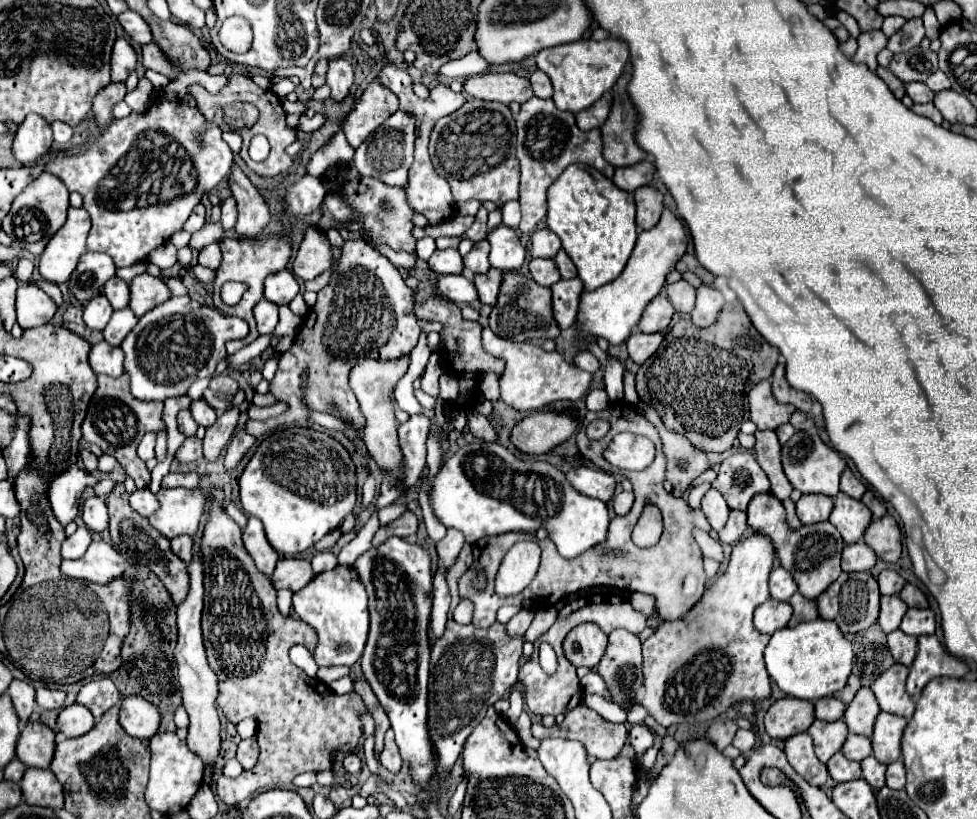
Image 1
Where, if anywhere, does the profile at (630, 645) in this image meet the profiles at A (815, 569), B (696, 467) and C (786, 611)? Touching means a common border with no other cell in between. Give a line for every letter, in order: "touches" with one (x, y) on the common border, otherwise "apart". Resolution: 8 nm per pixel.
A: apart
B: apart
C: apart

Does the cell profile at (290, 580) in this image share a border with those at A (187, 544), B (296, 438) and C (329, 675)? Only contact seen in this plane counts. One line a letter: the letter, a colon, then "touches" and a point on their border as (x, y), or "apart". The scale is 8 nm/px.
A: apart
B: touches (293, 556)
C: apart

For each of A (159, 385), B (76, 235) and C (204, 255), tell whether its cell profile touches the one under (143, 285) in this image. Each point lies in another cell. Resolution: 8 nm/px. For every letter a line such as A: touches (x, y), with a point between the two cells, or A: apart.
A: touches (155, 306)
B: apart
C: apart

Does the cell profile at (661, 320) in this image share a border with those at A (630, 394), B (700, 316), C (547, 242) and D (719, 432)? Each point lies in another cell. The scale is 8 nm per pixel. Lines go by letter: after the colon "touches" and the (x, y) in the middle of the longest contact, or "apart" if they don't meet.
A: apart
B: apart
C: apart
D: touches (670, 325)

